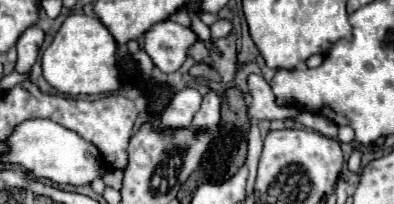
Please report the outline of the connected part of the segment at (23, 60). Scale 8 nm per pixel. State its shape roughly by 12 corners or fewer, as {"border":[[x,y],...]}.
{"border":[[28,28],[16,42],[18,72],[30,72],[44,42],[44,30]]}

